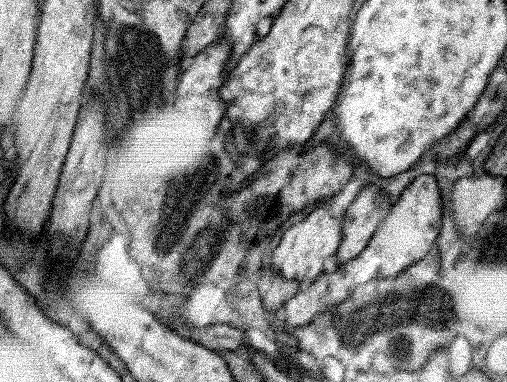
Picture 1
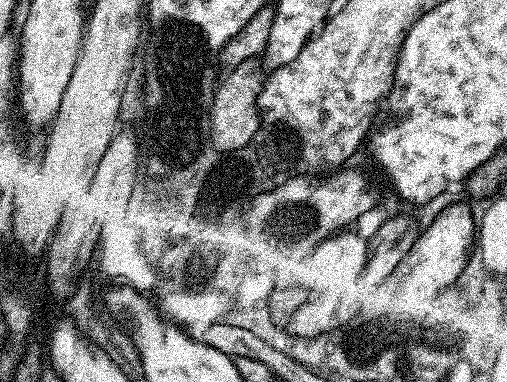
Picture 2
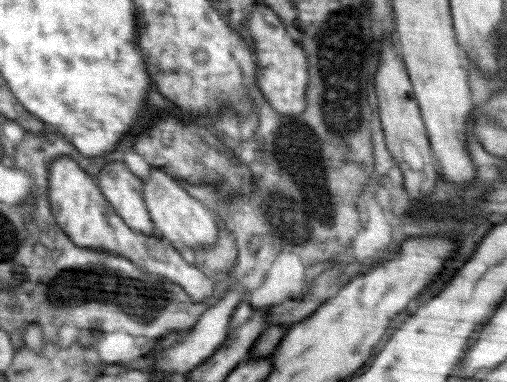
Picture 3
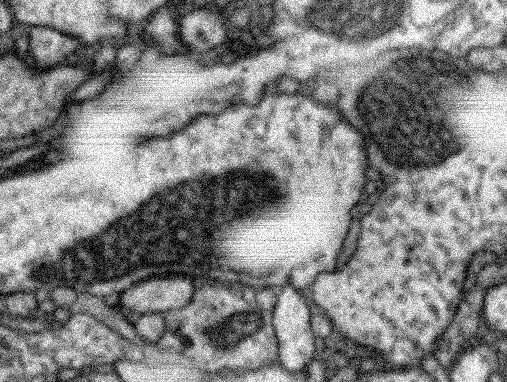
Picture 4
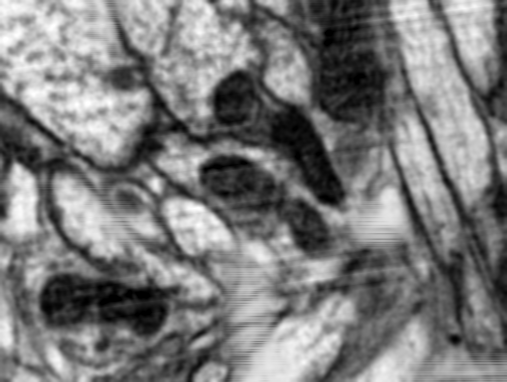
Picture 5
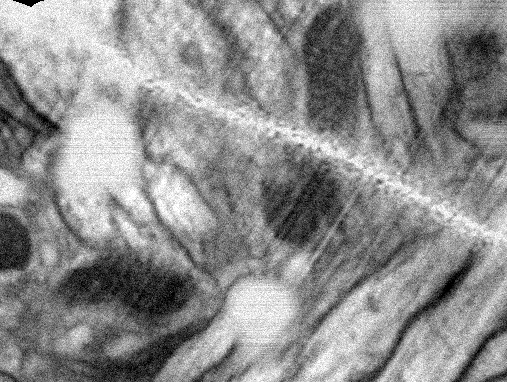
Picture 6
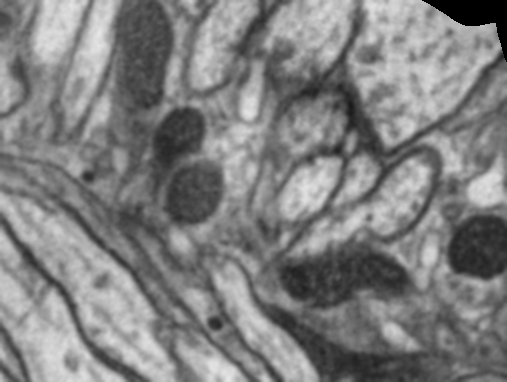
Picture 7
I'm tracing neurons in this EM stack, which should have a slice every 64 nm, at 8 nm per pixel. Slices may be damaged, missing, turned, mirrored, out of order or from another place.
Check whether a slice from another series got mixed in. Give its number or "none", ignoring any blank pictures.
4

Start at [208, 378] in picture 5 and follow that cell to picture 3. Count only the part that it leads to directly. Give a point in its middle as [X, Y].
[216, 369]

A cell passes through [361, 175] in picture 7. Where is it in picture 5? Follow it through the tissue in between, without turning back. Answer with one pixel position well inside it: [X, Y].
[140, 210]

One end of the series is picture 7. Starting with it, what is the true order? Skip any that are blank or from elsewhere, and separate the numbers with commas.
7, 6, 3, 1, 2, 5

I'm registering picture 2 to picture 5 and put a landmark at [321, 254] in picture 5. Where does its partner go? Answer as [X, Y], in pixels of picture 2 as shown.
[186, 298]

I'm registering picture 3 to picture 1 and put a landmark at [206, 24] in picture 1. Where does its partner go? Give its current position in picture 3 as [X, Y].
[280, 3]

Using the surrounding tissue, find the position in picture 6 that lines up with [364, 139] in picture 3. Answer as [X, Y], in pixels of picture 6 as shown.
[352, 140]

